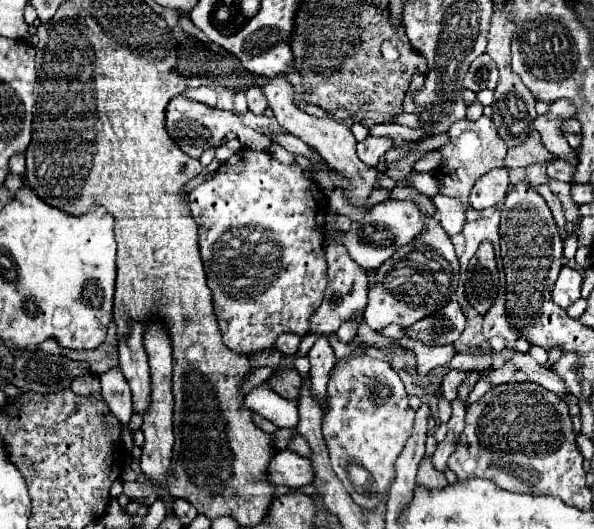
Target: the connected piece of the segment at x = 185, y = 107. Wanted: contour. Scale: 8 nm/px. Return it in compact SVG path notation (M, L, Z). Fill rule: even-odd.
M176 96L168 104L166 128L168 128L170 138L178 144L178 148L182 152L186 152L188 156L192 156L192 158L200 158L206 150L220 146L228 132L238 134L240 136L240 144L246 146L246 148L252 148L252 150L268 152L268 148L272 144L272 140L268 136L244 126L234 112L224 112L224 110L218 110L218 108L212 108L212 106L206 106L206 104L200 104L200 102L192 102L186 96Z

